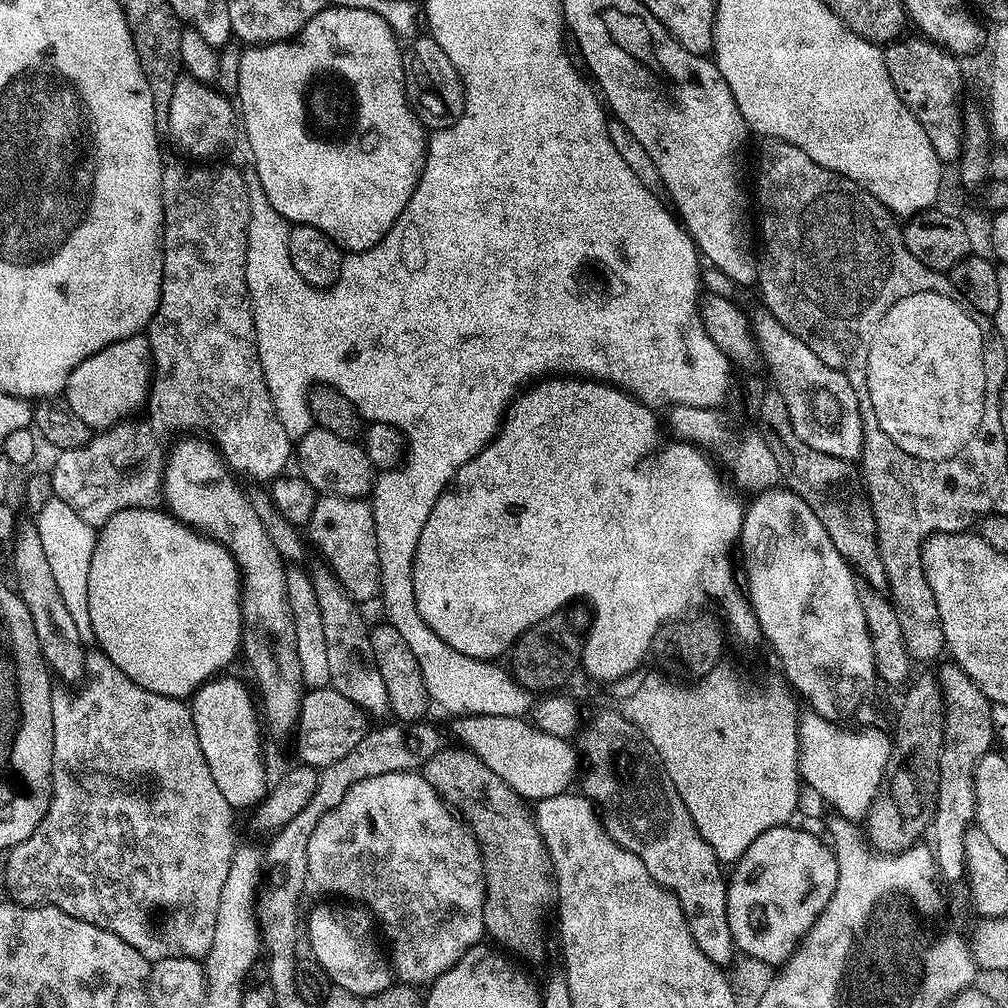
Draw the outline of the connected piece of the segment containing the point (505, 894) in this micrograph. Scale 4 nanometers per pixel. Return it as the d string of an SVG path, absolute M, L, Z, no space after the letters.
M448 746L441 747L439 752L436 752L424 763L422 775L426 778L426 782L430 782L430 786L434 786L434 790L444 799L445 804L451 806L457 813L459 813L463 823L467 825L472 835L475 836L477 844L480 845L480 857L484 863L485 933L487 933L489 937L493 936L493 938L497 940L495 943L499 945L501 949L507 950L509 953L515 954L517 957L525 956L528 960L540 960L544 956L544 915L548 912L548 903L550 903L551 900L553 903L554 900L554 876L552 871L552 861L548 859L548 848L544 845L544 840L540 836L533 809L529 807L525 801L520 799L520 795L518 795L513 788L506 786L506 782L502 782L502 778L498 778L498 774L494 774L494 770L490 770L490 766L486 766L486 762L479 760L475 754L468 751L468 749L463 746L455 747L456 748L448 748Z

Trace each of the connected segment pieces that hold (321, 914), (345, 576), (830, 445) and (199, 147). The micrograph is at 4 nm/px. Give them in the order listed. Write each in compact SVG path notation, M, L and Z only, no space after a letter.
M320 904L309 916L307 913L306 940L308 936L308 944L312 947L310 956L324 967L337 989L345 988L361 998L373 996L394 983L394 969L385 949L383 952L376 941L377 929L372 913L364 906L348 907L352 908L331 908L328 904Z
M321 495L306 525L310 540L312 535L317 550L328 559L332 575L340 579L341 586L357 602L374 599L380 592L382 578L378 516L368 502L354 496Z
M765 318L755 325L754 331L767 369L772 370L775 391L786 402L786 410L790 410L794 434L798 434L806 446L822 450L822 454L859 461L864 454L864 416L860 413L858 394L854 386L850 386L850 378L826 366L802 338L790 334L777 320Z
M181 78L170 100L170 114L166 121L172 140L185 152L185 157L208 162L211 156L220 156L238 136L238 112L233 101L219 96L207 83L191 78Z

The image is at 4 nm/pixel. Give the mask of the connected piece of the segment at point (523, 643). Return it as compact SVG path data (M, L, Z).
M573 602L530 626L530 630L521 634L510 649L510 671L514 679L533 694L552 694L563 689L560 687L575 674L576 668L578 672L581 667L584 641L592 627L592 617L591 611L583 603Z

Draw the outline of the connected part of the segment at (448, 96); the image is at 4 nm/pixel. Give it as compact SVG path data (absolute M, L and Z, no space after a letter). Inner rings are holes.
M420 34L407 45L404 58L404 92L408 95L408 104L421 124L428 130L447 130L453 128L464 113L464 84L454 62L446 58L442 46L434 42L431 36Z

